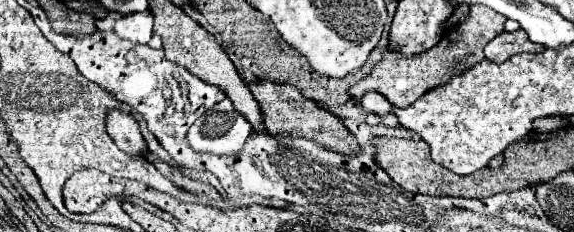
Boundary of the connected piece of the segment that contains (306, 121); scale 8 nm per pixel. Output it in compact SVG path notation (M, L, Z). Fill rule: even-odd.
M257 81L249 85L253 97L259 101L261 111L265 115L265 129L273 135L273 137L305 137L311 141L317 141L317 145L329 149L329 151L337 151L343 155L349 153L361 153L361 147L357 145L357 139L353 139L353 133L349 133L349 129L345 129L345 125L341 125L341 119L337 115L333 115L331 111L323 109L321 105L317 105L315 101L305 99L297 87L293 85L277 85L271 81Z

